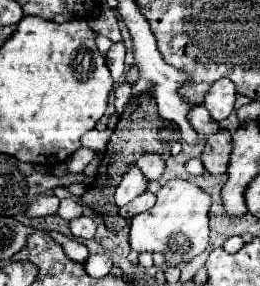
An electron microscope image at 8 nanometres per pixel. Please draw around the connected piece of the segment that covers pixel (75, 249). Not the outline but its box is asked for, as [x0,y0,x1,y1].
[50,232,88,262]

